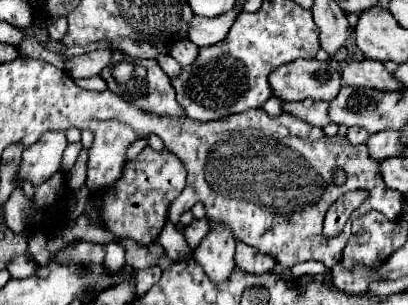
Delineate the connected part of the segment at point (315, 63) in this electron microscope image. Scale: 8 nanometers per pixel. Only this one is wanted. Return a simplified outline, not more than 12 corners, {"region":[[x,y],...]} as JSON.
{"region":[[296,59],[268,81],[282,101],[332,101],[342,85],[328,61]]}

